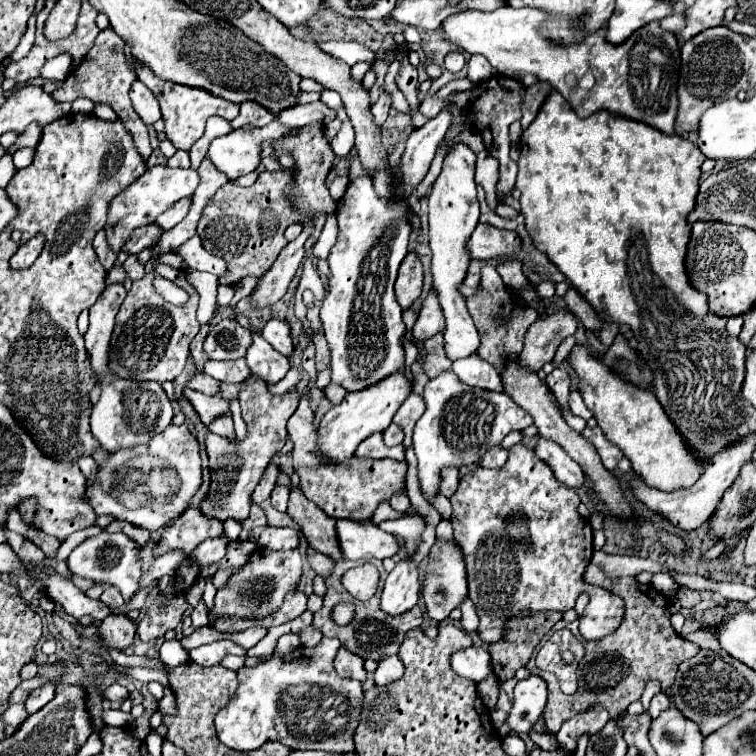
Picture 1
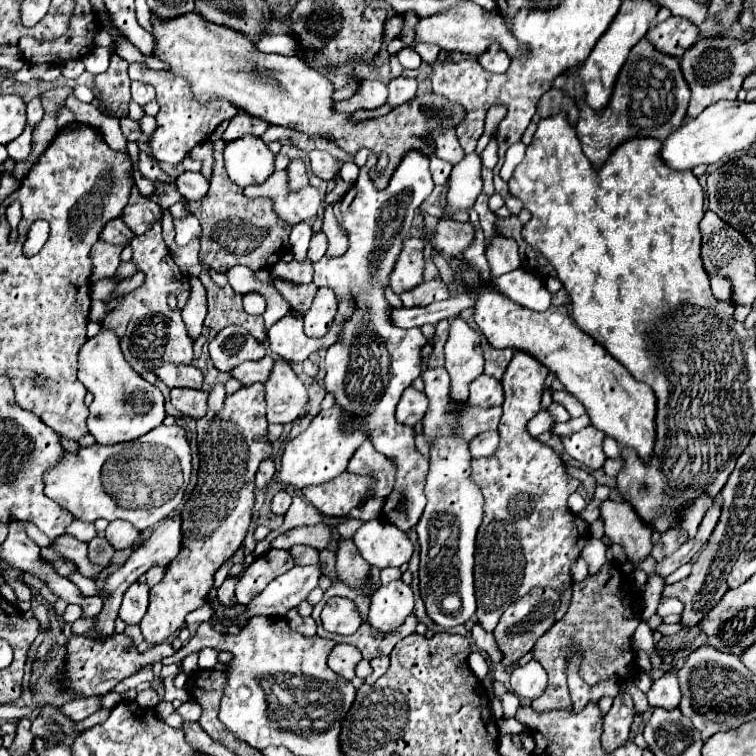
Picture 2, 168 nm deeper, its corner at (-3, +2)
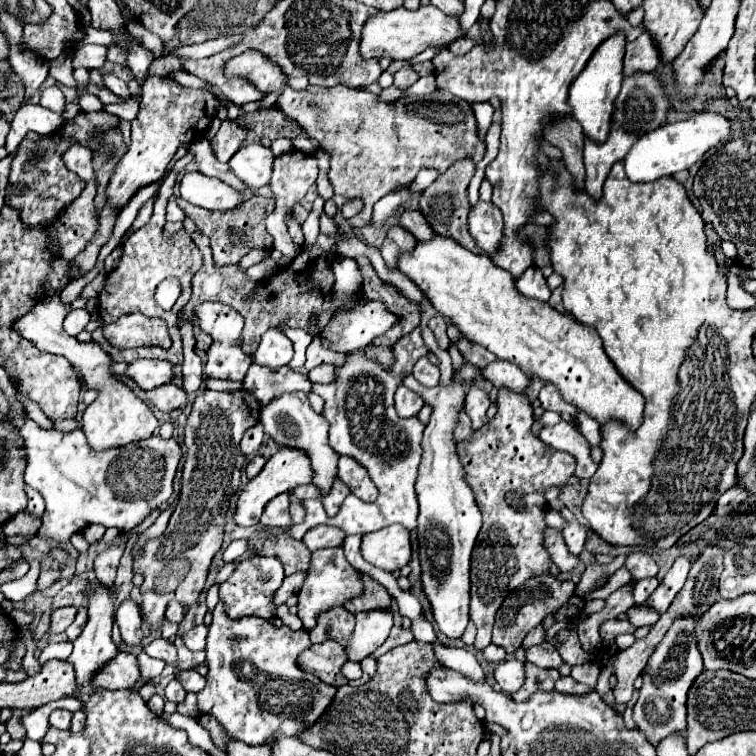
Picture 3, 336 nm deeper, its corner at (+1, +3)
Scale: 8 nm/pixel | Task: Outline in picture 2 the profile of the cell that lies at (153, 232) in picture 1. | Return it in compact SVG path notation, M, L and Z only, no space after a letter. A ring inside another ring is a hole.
M114 218L112 222L108 222L108 226L104 226L104 230L100 232L100 242L112 242L112 244L120 244L120 246L128 246L132 242L134 234L130 232L130 228L122 222L122 218Z

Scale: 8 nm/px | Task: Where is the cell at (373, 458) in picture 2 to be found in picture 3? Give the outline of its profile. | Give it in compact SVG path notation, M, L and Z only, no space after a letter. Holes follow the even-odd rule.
M342 455L338 461L338 477L350 487L352 495L356 495L362 501L376 501L378 489L374 481L370 479L366 467L362 467L356 459Z

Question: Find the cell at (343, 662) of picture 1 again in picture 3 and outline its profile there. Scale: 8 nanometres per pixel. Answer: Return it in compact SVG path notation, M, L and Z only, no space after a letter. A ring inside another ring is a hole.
M332 639L312 645L306 653L300 655L300 667L304 671L316 673L316 677L320 677L324 683L330 683L336 687L348 683L348 679L340 671L346 661L348 661L346 649Z

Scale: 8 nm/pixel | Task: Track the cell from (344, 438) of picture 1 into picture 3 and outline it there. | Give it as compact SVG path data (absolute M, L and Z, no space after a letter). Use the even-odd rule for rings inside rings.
M280 447L270 459L268 463L264 465L262 473L256 475L248 485L246 489L240 493L238 497L238 503L236 503L236 513L234 513L234 521L242 527L254 527L258 525L260 521L260 515L262 515L262 509L264 505L274 499L276 495L284 493L284 491L292 491L294 487L298 485L306 485L306 483L312 483L314 479L314 473L312 473L312 465L310 465L310 457L306 451L302 449L292 449L292 447Z

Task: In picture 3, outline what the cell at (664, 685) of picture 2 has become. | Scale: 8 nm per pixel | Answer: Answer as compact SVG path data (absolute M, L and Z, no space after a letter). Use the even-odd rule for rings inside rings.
M696 617L676 621L674 627L664 637L664 641L660 641L660 647L656 647L654 655L650 657L650 661L648 661L644 673L642 673L644 685L640 687L640 697L634 705L634 721L636 721L638 729L644 731L646 739L652 745L656 745L656 741L660 741L664 735L668 735L672 731L686 733L686 693L688 693L688 685L692 685L692 677L696 677L696 673L702 673L702 669L704 669L700 655L698 655L698 649L696 649L696 641L692 637L694 623L696 623ZM664 663L668 663L672 667L670 677L660 675Z

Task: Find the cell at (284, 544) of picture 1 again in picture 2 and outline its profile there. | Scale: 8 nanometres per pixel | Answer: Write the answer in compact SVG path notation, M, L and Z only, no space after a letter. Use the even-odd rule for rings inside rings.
M316 524L316 526L302 526L302 528L294 528L286 534L280 534L278 538L274 538L270 542L270 548L284 548L288 550L294 544L304 544L304 546L312 546L316 550L324 550L328 548L332 536L330 536L330 526L326 524Z

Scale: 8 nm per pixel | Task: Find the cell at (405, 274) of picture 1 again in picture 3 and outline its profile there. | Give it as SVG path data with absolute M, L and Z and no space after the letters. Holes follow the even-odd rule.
M400 225L392 227L392 229L388 231L388 235L386 235L384 245L380 247L386 267L388 267L390 271L398 271L398 267L396 267L398 259L400 259L404 253L414 251L414 247L416 247L416 239L410 237L410 233L408 233L406 229L402 229Z

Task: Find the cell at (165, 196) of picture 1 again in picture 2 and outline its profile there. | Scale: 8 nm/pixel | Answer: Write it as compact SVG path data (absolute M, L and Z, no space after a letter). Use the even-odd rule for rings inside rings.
M184 172L176 178L176 188L186 200L200 200L208 192L208 178L200 172Z

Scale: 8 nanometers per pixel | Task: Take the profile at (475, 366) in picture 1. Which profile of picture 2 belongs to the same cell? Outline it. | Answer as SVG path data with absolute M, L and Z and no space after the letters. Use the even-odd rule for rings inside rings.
M478 376L476 382L470 384L470 404L488 408L488 406L500 406L504 402L504 392L502 386L496 378L492 376Z

